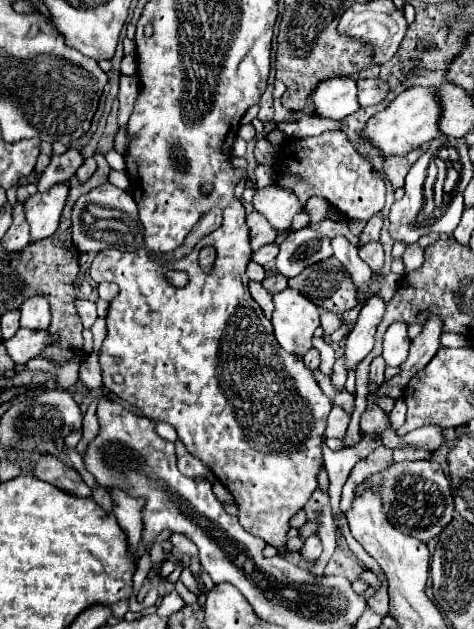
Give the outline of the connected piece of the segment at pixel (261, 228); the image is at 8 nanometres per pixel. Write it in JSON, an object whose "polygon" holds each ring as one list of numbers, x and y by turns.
{"polygon":[[255,211,247,213,245,221,247,221,247,227,249,227,249,239,251,239,251,249,253,251,257,251,259,247,275,241,277,231,271,229,267,225,267,221,263,221,263,217,259,217,259,213,255,213]]}

